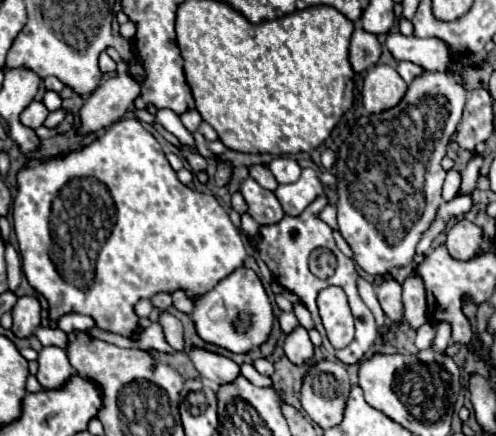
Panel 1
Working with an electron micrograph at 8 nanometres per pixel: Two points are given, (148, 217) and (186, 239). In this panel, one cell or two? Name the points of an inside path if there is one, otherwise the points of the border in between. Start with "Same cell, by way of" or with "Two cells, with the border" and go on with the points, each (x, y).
Same cell, by way of (172, 223)

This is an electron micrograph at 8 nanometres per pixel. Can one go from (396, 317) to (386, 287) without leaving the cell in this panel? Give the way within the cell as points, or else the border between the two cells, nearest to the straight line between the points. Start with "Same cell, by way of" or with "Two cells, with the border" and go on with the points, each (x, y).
Same cell, by way of (392, 302)

